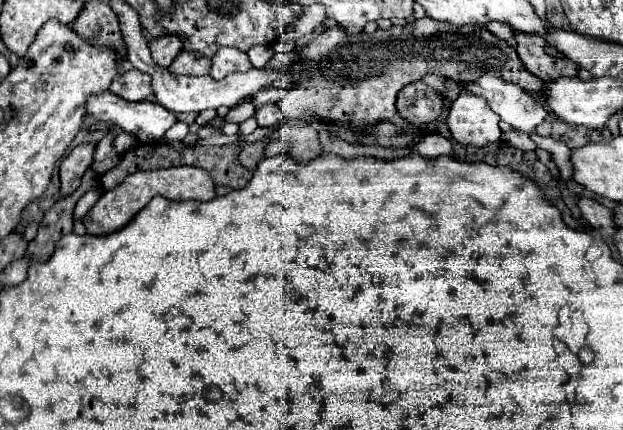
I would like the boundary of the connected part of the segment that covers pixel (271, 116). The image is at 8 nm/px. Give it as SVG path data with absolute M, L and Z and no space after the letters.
M267 104L261 110L257 110L255 120L257 120L259 128L277 128L285 122L285 116L281 114L279 104Z

